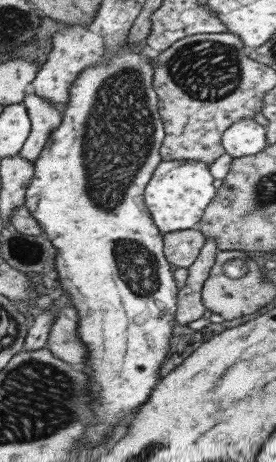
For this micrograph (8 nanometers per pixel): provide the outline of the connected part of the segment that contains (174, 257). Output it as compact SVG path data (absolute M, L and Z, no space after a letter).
M196 228L164 233L162 241L163 254L168 263L184 269L196 259L204 245L204 237Z

